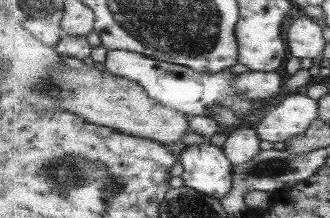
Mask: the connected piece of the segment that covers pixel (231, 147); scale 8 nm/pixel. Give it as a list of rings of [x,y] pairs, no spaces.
[[[248,125],[228,131],[222,148],[233,165],[238,165],[254,159],[262,151],[260,141],[261,137],[258,135],[257,128]]]

